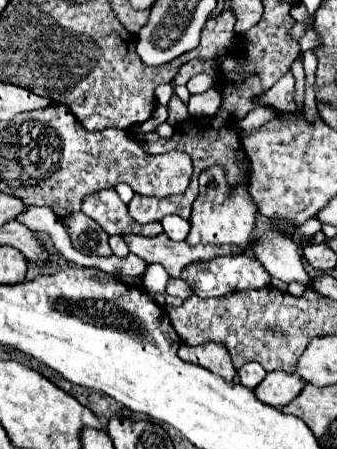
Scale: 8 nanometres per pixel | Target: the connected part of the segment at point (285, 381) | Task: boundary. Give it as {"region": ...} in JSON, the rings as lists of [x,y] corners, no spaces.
{"region":[[[273,371],[267,373],[267,377],[255,387],[255,395],[259,401],[281,409],[291,403],[303,391],[303,387],[305,383],[303,379],[299,379],[299,375]]]}

